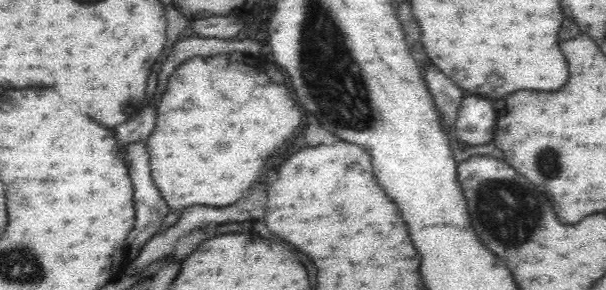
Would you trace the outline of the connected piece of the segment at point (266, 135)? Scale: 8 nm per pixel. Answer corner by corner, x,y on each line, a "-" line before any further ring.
234,51
231,53
221,53
215,57
199,57
188,59
185,63
180,64
178,68
169,77
169,85
161,95
161,105
159,105
159,119
157,119
157,127
149,137
147,149
151,155
151,175
153,181
157,185
157,189
161,191
163,199
169,203
171,209
185,209
191,205
207,205
207,207
227,207
235,201
239,201
243,197
243,191
247,191
251,187
251,183
261,175
267,159
271,157
271,153
281,147
285,143
285,139
295,131
295,127
301,125
303,121
303,113
295,107
293,99
287,95
287,89
283,85
275,85
273,81
259,67
258,58

